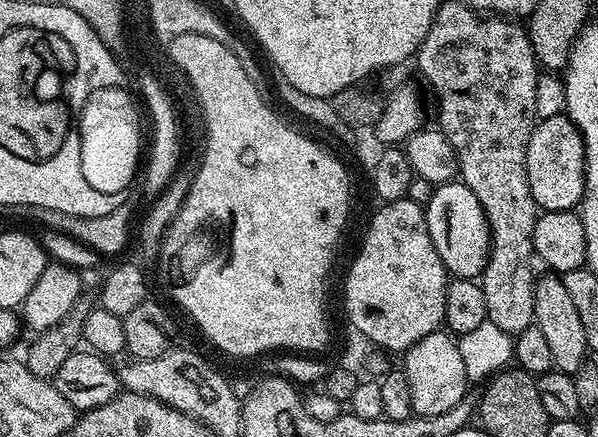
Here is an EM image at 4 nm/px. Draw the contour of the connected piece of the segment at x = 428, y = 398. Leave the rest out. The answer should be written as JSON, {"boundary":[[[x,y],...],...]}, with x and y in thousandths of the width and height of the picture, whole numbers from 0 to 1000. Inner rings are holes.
{"boundary":[[[736,755],[704,773],[689,796],[681,799],[672,817],[671,849],[684,865],[684,892],[691,908],[691,945],[697,952],[722,952],[724,947],[744,947],[744,938],[758,938],[764,920],[771,920],[784,897],[784,872],[778,856],[778,835],[771,831],[771,801],[763,771]]]}

